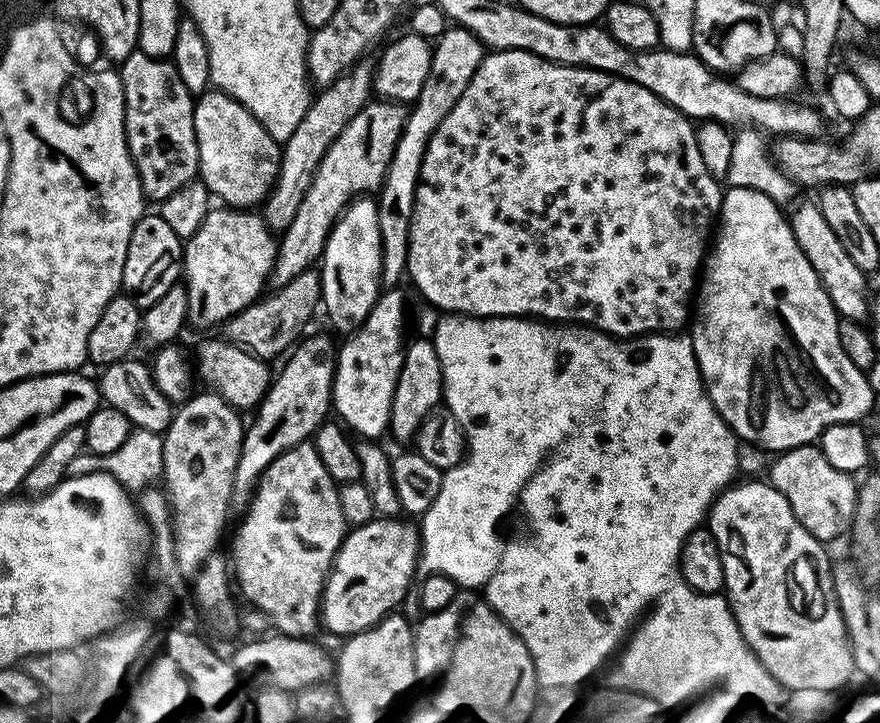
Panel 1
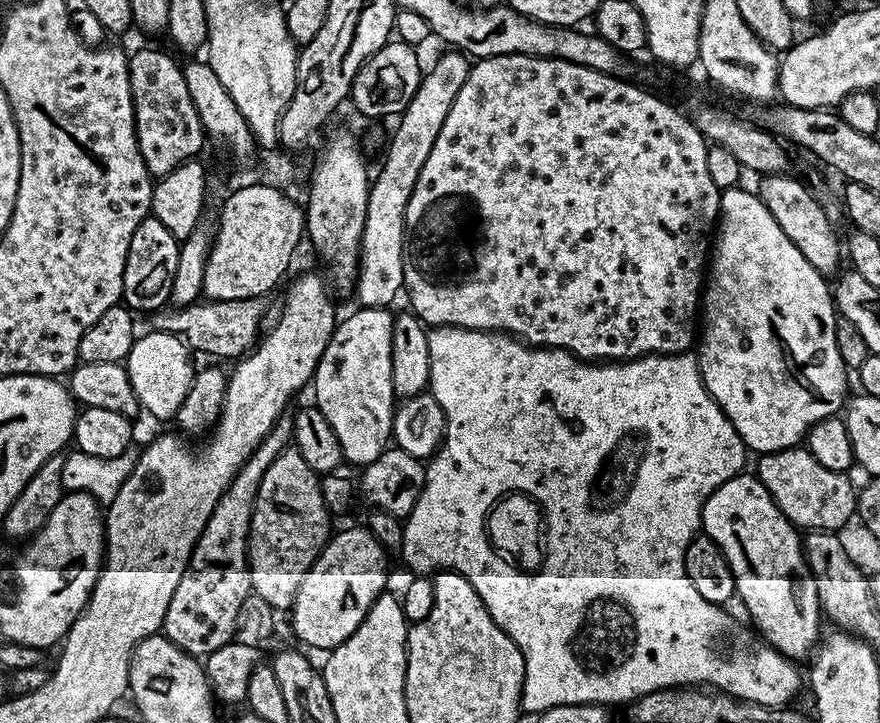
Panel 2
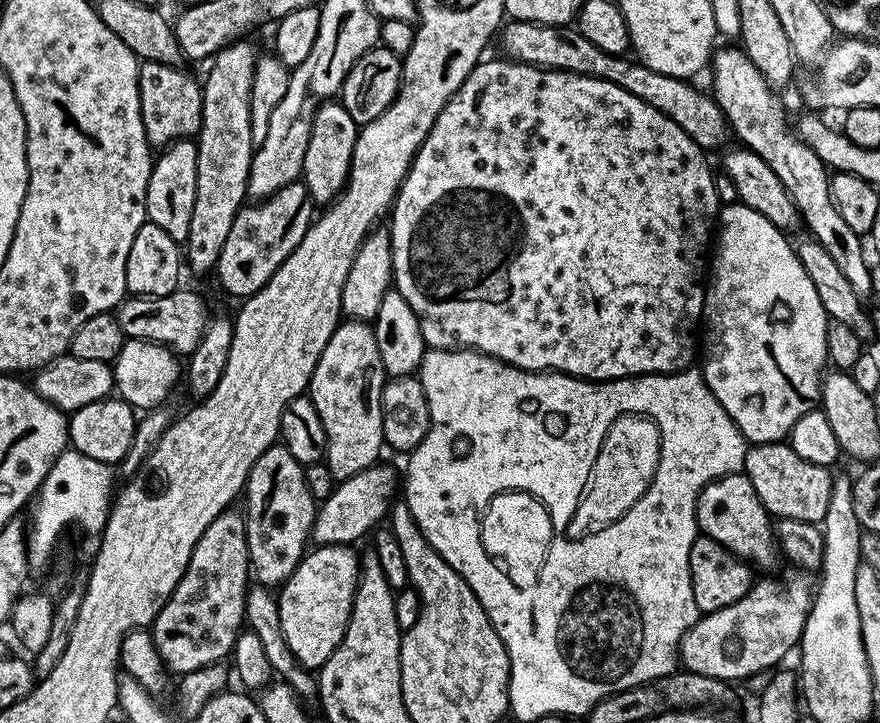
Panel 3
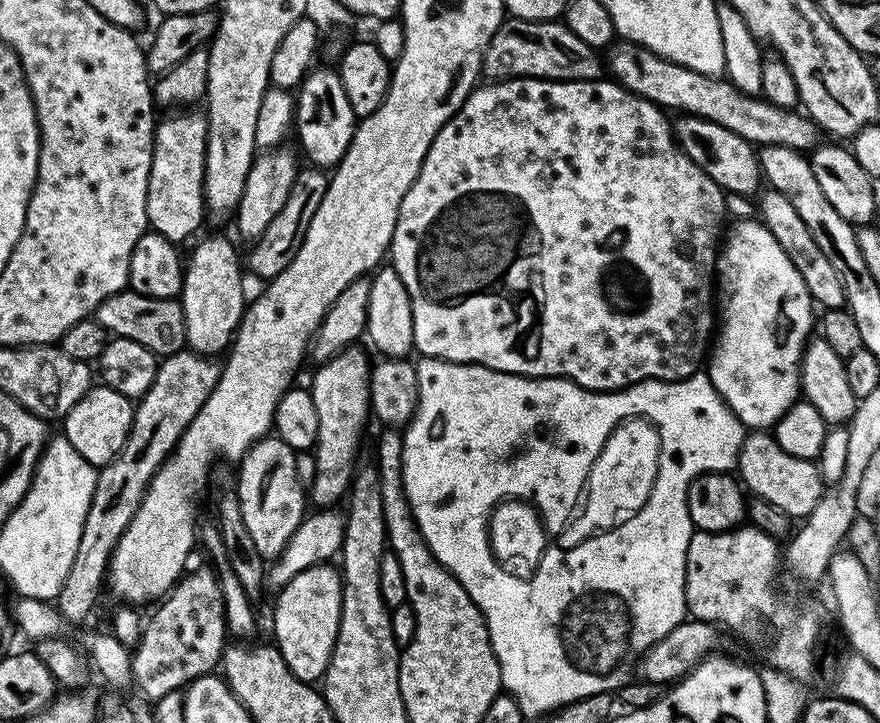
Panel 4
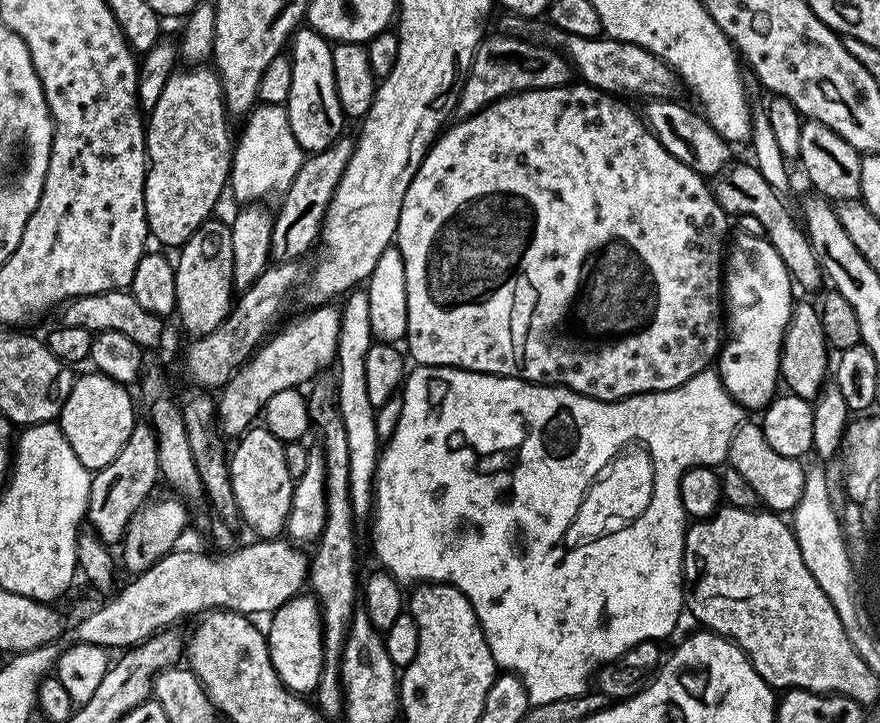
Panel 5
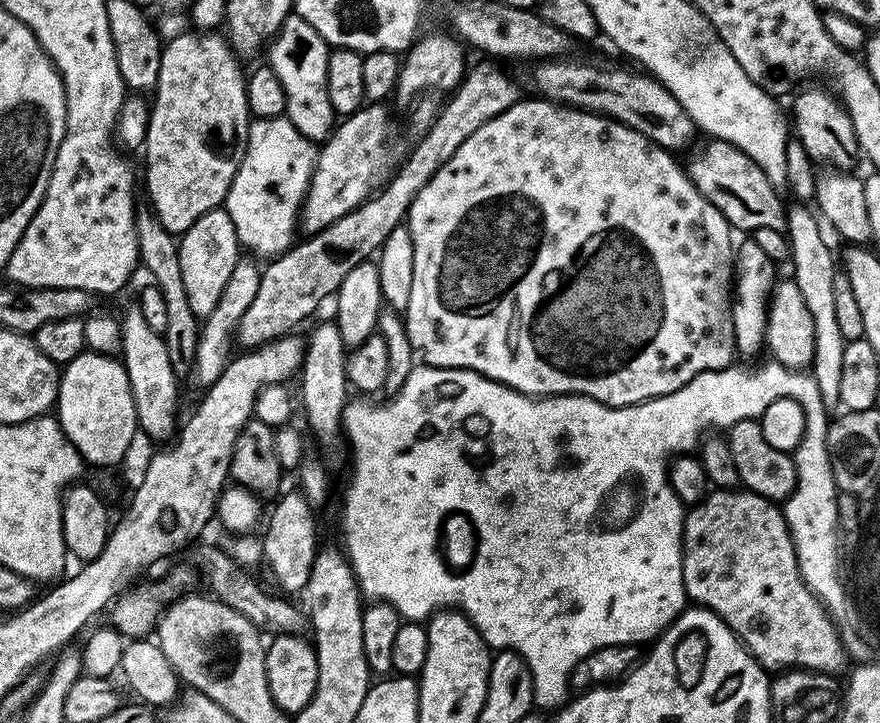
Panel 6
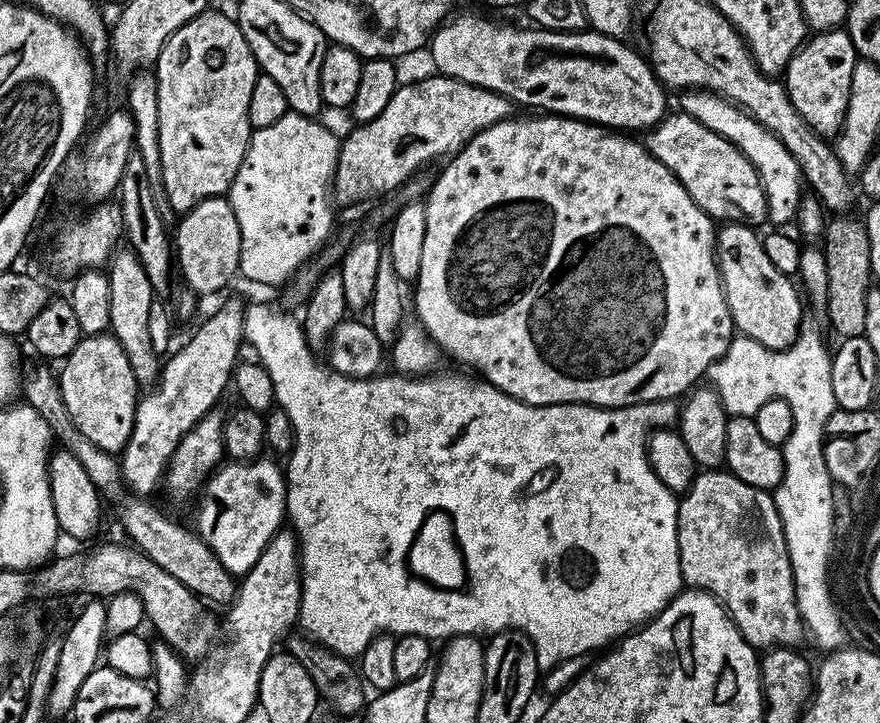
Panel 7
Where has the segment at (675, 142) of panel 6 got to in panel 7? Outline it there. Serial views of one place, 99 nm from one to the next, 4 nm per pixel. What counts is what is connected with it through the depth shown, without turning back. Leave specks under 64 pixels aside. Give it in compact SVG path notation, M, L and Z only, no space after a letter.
M472 12L455 16L435 29L430 37L432 64L436 67L433 69L441 76L458 78L467 84L490 89L519 107L530 106L532 108L529 109L538 112L574 117L619 132L647 131L664 119L667 113L667 93L651 65L641 53L639 55L617 37L602 35L599 30L556 32L532 26L522 28Z

